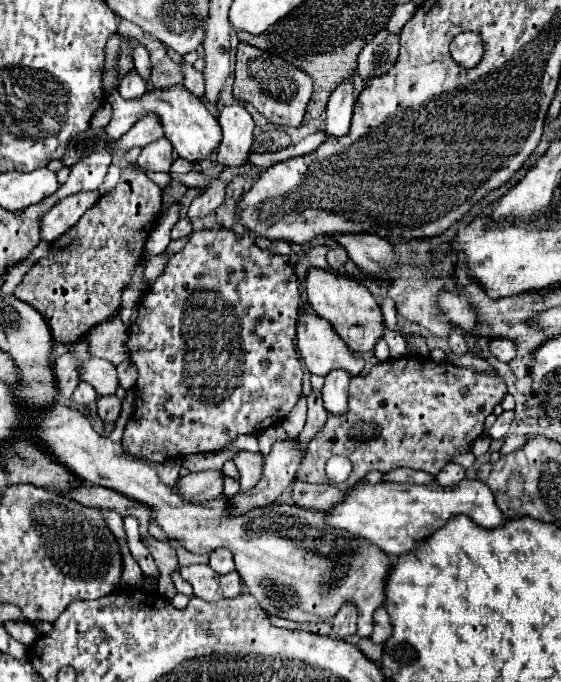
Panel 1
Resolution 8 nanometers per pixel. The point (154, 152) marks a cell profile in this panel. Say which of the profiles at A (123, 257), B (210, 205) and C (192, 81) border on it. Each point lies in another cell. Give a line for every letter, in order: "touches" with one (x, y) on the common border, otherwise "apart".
A: touches (141, 169)
B: apart
C: apart

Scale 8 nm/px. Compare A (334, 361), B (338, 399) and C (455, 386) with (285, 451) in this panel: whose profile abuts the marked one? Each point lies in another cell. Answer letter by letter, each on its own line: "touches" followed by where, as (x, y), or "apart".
A: apart
B: apart
C: touches (300, 463)

